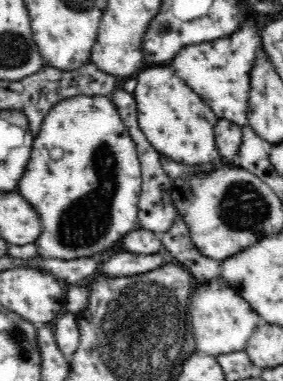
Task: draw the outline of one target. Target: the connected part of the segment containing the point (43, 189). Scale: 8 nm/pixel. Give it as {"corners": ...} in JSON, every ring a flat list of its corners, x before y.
{"corners":[[100,94,77,95,55,104,34,137,29,166,17,186,17,192,37,210,43,224,41,238,34,244,38,254,59,260,89,257,111,248,127,232,141,229,138,219,141,182,135,141,111,98]]}

